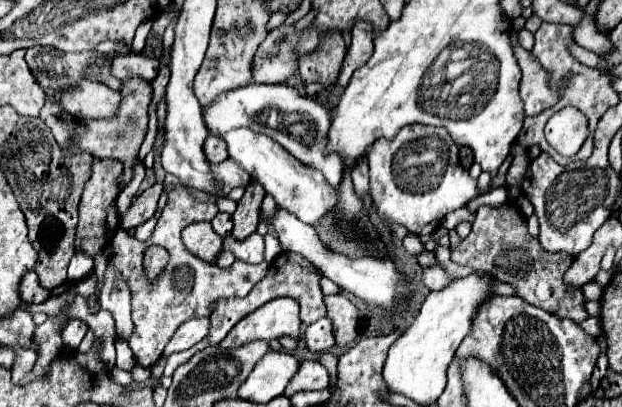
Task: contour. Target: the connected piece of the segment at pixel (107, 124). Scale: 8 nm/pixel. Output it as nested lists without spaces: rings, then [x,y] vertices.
[[[139,76],[133,78],[125,78],[123,80],[123,102],[119,108],[117,118],[113,120],[87,120],[87,132],[77,140],[67,144],[67,148],[63,150],[87,150],[89,154],[97,156],[97,158],[117,158],[123,162],[125,166],[125,174],[121,178],[121,184],[125,186],[131,180],[131,166],[135,160],[135,154],[139,152],[139,148],[145,139],[147,133],[147,106],[151,102],[151,84],[147,80],[141,80]]]

